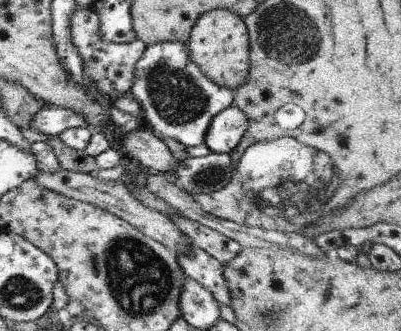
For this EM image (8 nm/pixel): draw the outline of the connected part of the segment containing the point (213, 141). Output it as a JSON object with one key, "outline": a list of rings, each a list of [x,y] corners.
{"outline":[[[232,103],[210,120],[204,145],[213,154],[229,154],[242,139],[246,128],[244,114]]]}

